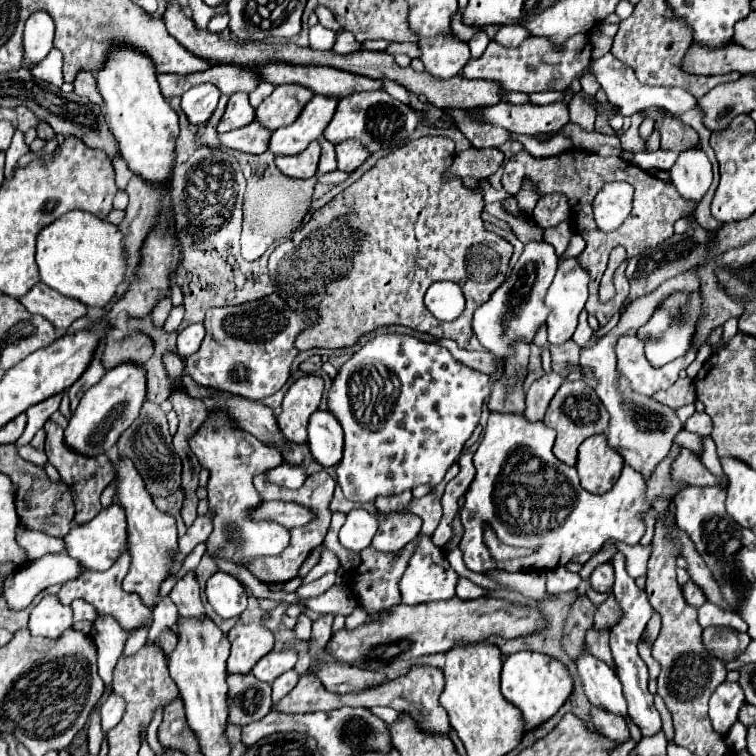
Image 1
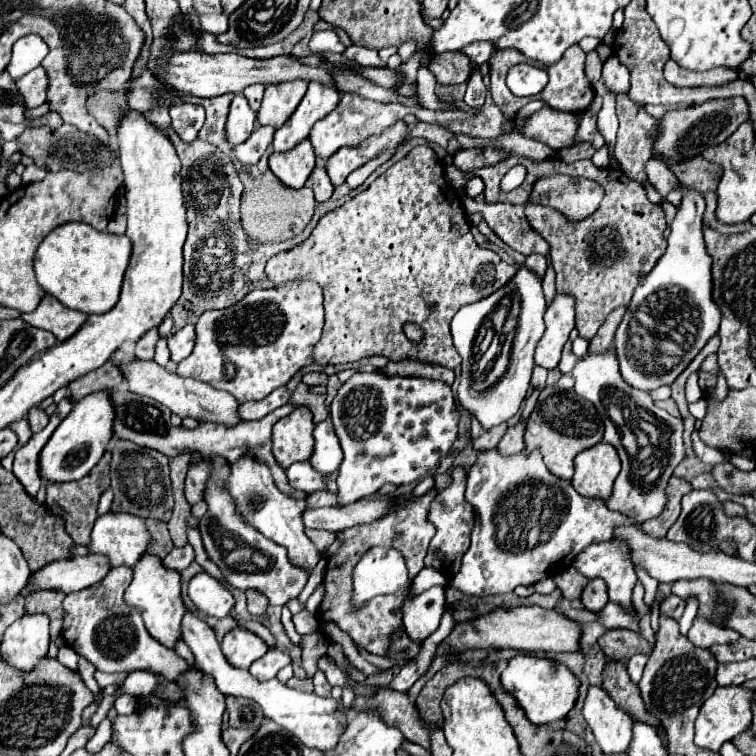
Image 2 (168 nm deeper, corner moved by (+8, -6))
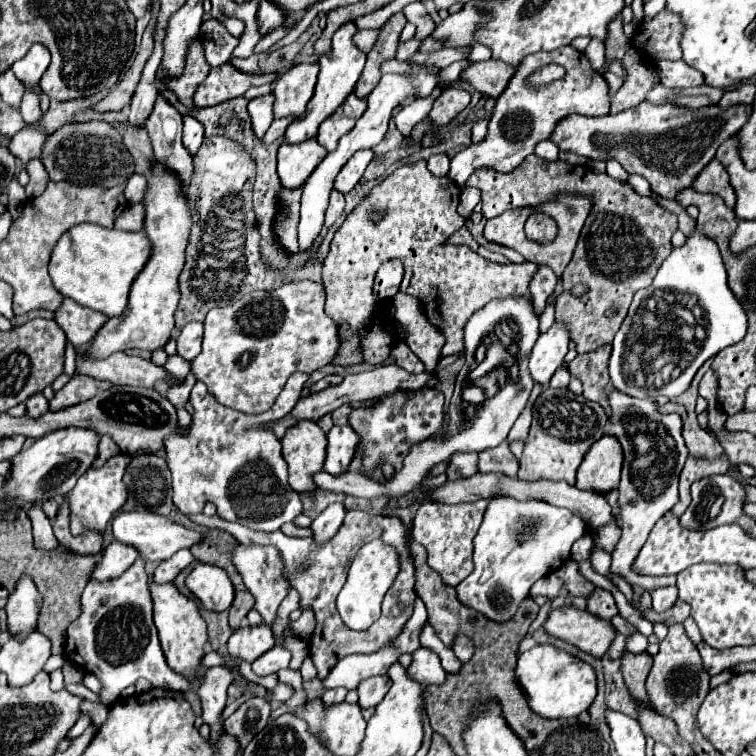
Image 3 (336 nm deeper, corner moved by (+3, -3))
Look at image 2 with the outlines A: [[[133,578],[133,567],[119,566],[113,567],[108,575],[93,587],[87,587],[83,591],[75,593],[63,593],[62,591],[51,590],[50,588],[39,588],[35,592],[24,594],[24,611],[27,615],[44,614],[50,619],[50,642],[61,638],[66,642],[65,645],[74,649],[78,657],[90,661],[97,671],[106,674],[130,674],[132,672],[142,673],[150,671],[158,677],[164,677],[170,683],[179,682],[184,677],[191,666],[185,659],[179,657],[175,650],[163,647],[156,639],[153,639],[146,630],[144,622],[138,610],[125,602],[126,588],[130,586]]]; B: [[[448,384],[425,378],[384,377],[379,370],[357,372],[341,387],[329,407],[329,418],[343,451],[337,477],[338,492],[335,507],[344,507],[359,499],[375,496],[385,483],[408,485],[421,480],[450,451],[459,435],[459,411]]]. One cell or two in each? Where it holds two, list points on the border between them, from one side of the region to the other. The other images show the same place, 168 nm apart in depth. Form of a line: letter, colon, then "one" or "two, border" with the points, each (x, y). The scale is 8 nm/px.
A: two, border (67, 594), (62, 602), (64, 613), (60, 630), (61, 635)
B: one

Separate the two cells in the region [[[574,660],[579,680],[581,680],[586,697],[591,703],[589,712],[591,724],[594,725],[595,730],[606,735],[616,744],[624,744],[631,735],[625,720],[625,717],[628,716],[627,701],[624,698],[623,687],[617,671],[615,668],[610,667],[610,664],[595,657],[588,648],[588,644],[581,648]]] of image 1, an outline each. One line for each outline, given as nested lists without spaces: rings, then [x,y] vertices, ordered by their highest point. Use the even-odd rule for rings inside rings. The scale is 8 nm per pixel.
[[[585,644],[576,656],[575,668],[591,706],[604,707],[609,713],[628,716],[627,701],[615,668],[593,655]]]
[[[591,706],[589,716],[595,730],[603,733],[616,744],[624,744],[631,737],[622,715],[609,713],[604,707]]]

